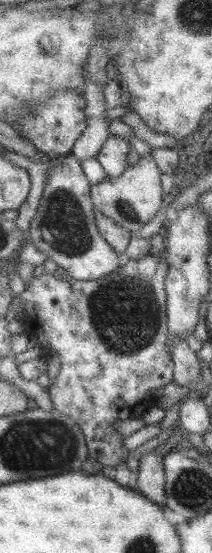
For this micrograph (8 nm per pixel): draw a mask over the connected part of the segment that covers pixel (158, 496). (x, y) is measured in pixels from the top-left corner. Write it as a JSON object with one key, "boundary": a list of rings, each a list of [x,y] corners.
{"boundary":[[[150,452],[140,460],[140,470],[137,473],[137,488],[152,502],[166,506],[167,474],[165,456]]]}

